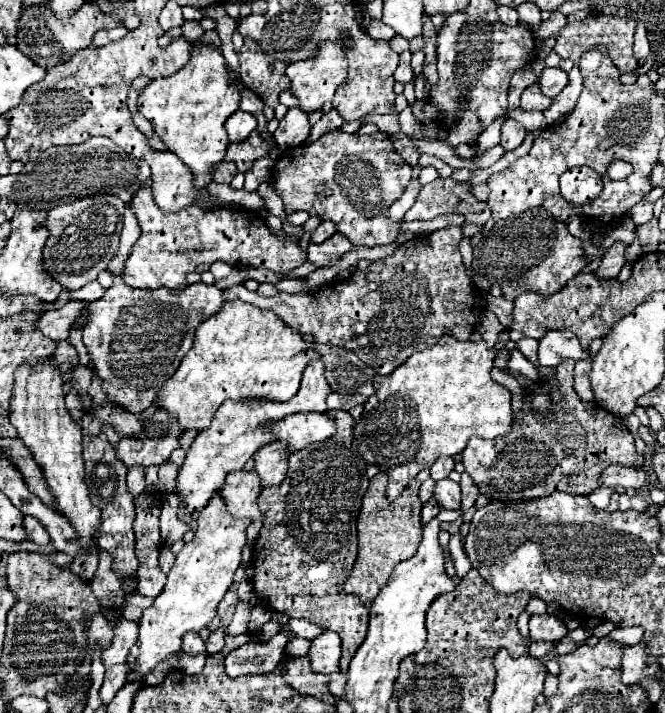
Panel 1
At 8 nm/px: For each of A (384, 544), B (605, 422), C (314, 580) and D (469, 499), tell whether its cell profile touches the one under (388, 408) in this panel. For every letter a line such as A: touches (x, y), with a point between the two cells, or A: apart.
A: touches (403, 489)
B: touches (489, 438)
C: touches (357, 445)
D: apart

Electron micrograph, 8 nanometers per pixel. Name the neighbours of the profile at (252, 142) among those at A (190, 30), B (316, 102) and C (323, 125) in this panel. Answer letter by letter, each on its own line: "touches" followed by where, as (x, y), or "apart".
A: apart
B: apart
C: apart

